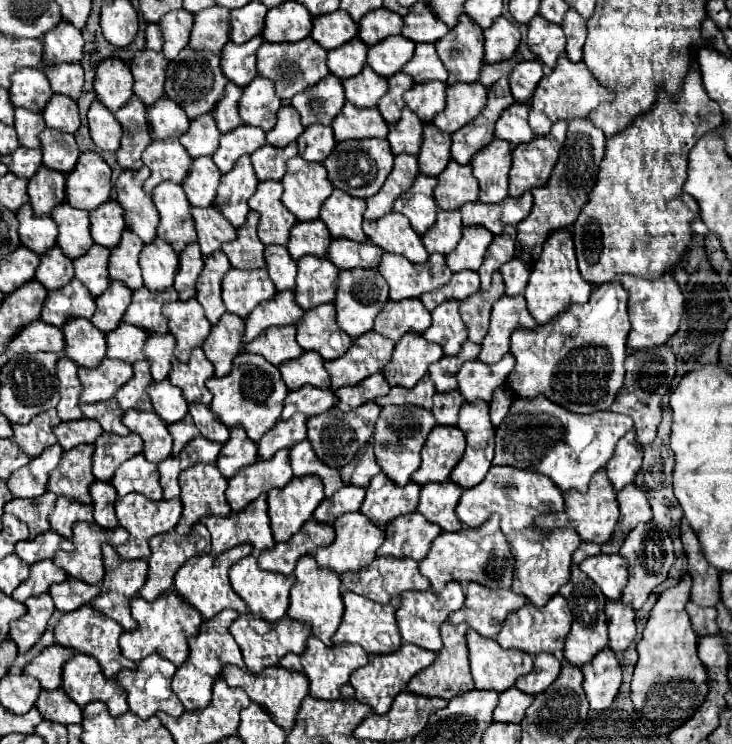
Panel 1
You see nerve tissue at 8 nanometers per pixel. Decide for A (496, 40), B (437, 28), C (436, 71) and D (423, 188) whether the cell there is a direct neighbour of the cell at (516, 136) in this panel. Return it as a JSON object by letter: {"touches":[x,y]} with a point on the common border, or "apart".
{"A":"apart","B":"apart","C":"apart","D":"apart"}

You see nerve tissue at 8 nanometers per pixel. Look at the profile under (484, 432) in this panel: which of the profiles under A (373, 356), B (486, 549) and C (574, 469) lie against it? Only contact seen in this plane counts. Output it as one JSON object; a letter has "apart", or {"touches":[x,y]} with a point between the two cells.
{"A":"apart","B":"apart","C":{"touches":[494,445]}}

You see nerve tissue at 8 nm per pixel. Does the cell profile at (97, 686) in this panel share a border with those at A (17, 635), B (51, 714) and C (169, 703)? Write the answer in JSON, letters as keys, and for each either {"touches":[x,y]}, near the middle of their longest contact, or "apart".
{"A":"apart","B":{"touches":[70,698]},"C":{"touches":[123,692]}}

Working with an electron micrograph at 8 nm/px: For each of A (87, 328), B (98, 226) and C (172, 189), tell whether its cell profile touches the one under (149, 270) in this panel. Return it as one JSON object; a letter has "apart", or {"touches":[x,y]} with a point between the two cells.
{"A":"apart","B":"apart","C":{"touches":[168,245]}}

